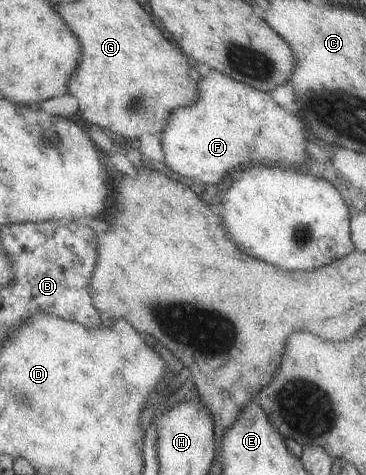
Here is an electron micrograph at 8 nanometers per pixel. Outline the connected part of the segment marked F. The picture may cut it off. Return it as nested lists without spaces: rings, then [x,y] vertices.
[[[209,71],[197,83],[197,99],[189,107],[177,107],[167,118],[167,127],[161,135],[161,147],[165,165],[187,179],[197,179],[201,183],[217,183],[225,173],[234,174],[245,163],[279,163],[281,167],[297,168],[305,157],[305,125],[299,117],[285,113],[267,93],[253,89],[240,81],[233,81],[217,71]]]

